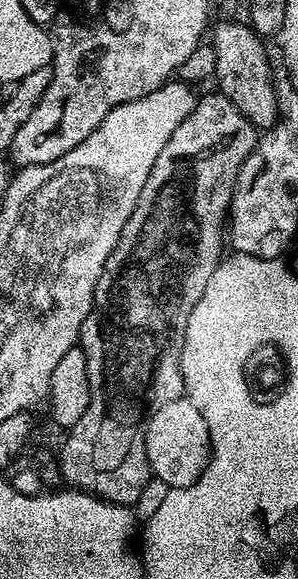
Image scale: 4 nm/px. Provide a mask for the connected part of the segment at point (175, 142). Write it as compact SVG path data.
M218 90L212 92L212 96L200 95L196 99L195 108L189 114L189 118L185 118L185 122L181 122L181 126L177 126L177 130L173 130L173 138L169 138L169 142L165 142L161 154L157 154L157 162L153 162L153 170L141 190L141 198L137 198L137 206L129 218L129 222L125 222L125 230L121 230L121 238L113 250L113 254L107 259L105 270L97 282L95 301L79 331L77 344L85 354L85 364L89 374L89 407L85 409L85 414L81 414L79 421L66 433L67 441L64 442L63 449L58 449L57 452L58 464L64 485L81 492L88 492L91 496L98 496L100 500L107 500L111 504L135 506L147 488L147 479L149 481L152 479L150 464L146 458L144 425L153 414L156 414L157 410L160 410L161 406L184 395L179 355L185 342L189 314L195 303L201 298L201 294L205 294L205 286L210 282L211 275L221 263L221 257L224 255L223 244L225 248L225 217L231 211L235 183L245 158L249 158L249 154L257 143L257 129L249 122L249 118L245 118L245 114L241 114L241 110L237 110L237 106L228 96Z

